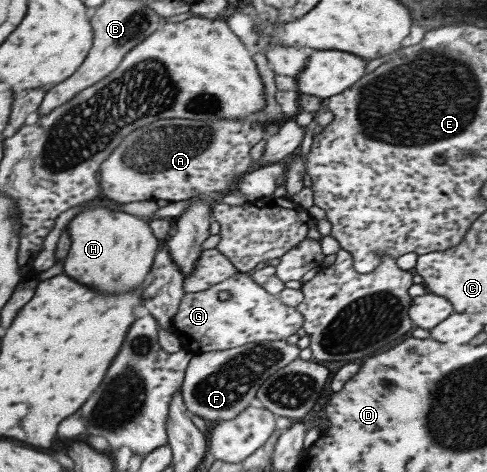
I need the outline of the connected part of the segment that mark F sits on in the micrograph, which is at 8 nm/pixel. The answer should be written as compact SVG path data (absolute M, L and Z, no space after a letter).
M263 341L191 355L180 386L184 410L190 416L198 416L211 424L235 418L255 403L261 383L270 374L297 359L299 351L296 345L289 346L285 341Z

